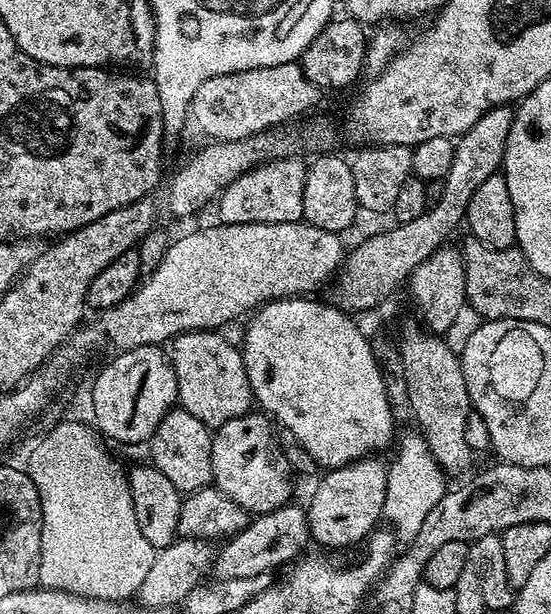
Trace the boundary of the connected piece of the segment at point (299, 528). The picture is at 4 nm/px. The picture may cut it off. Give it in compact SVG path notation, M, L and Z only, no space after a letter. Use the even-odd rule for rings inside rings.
M289 503L269 513L253 516L251 520L249 520L248 526L246 526L243 531L227 538L227 541L223 545L225 546L221 551L219 549L214 561L215 580L250 579L254 575L262 575L263 573L271 574L273 572L272 569L278 568L279 565L286 564L285 566L287 566L289 563L295 562L297 558L303 554L300 552L302 552L307 545L310 545L307 512L305 512L301 506L299 509L296 503Z

